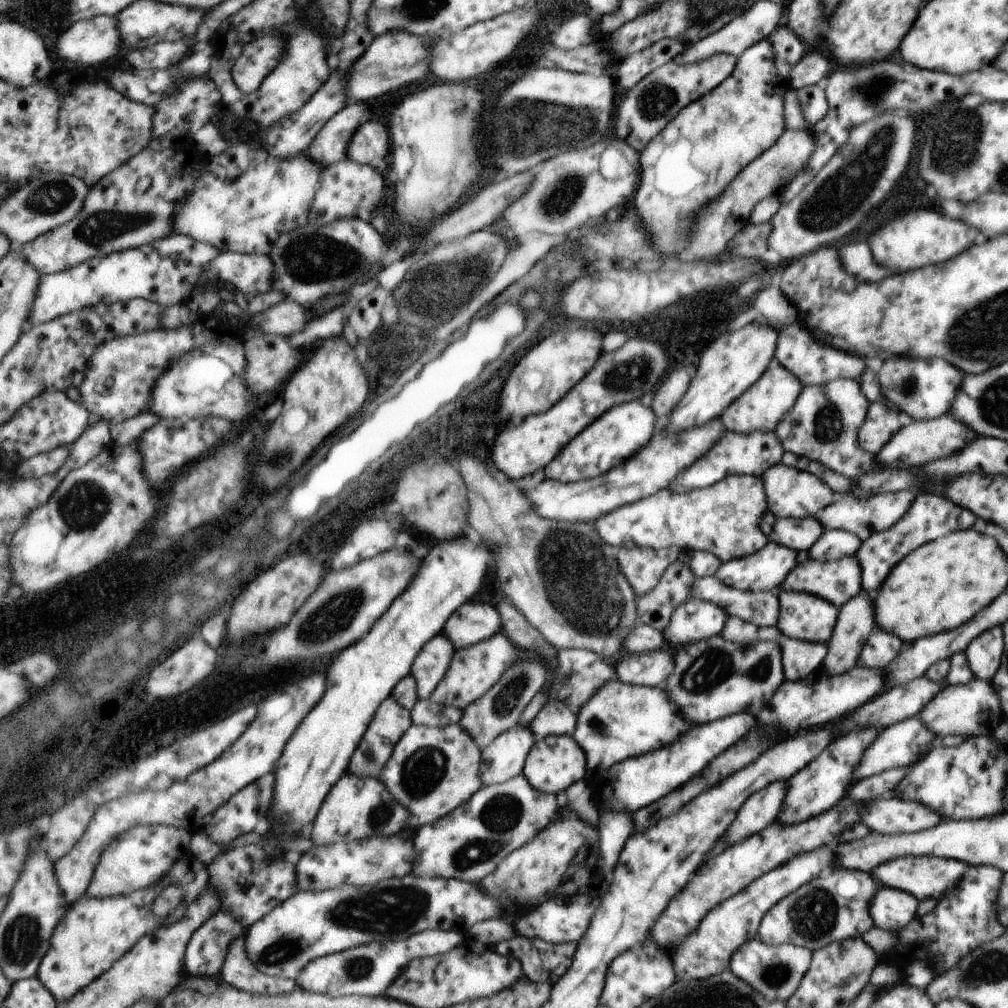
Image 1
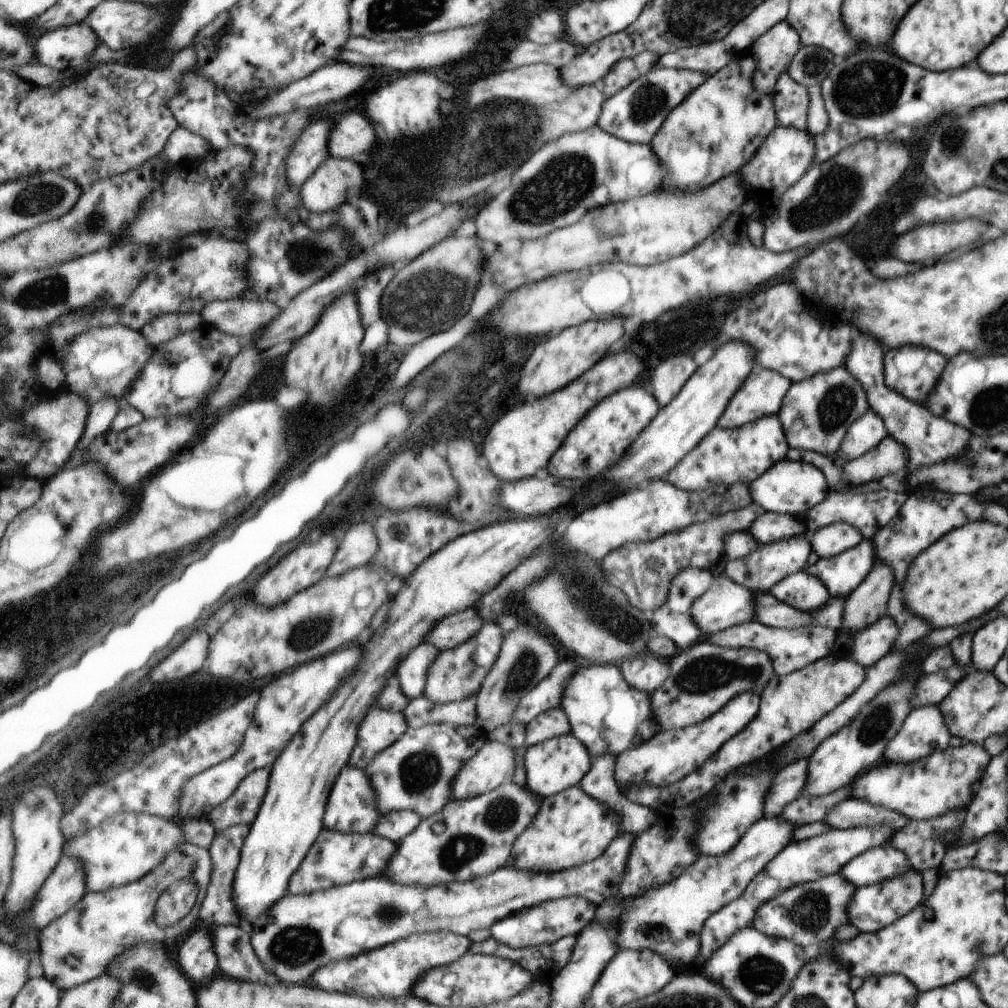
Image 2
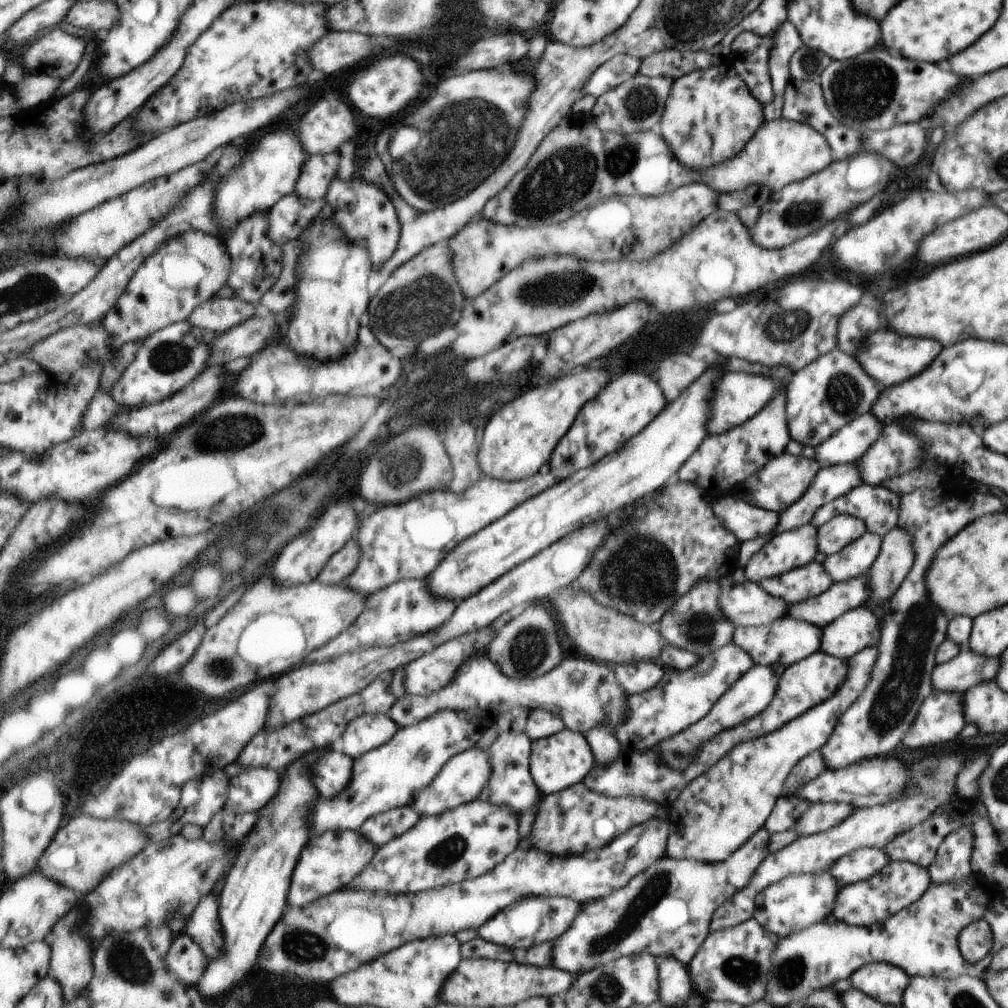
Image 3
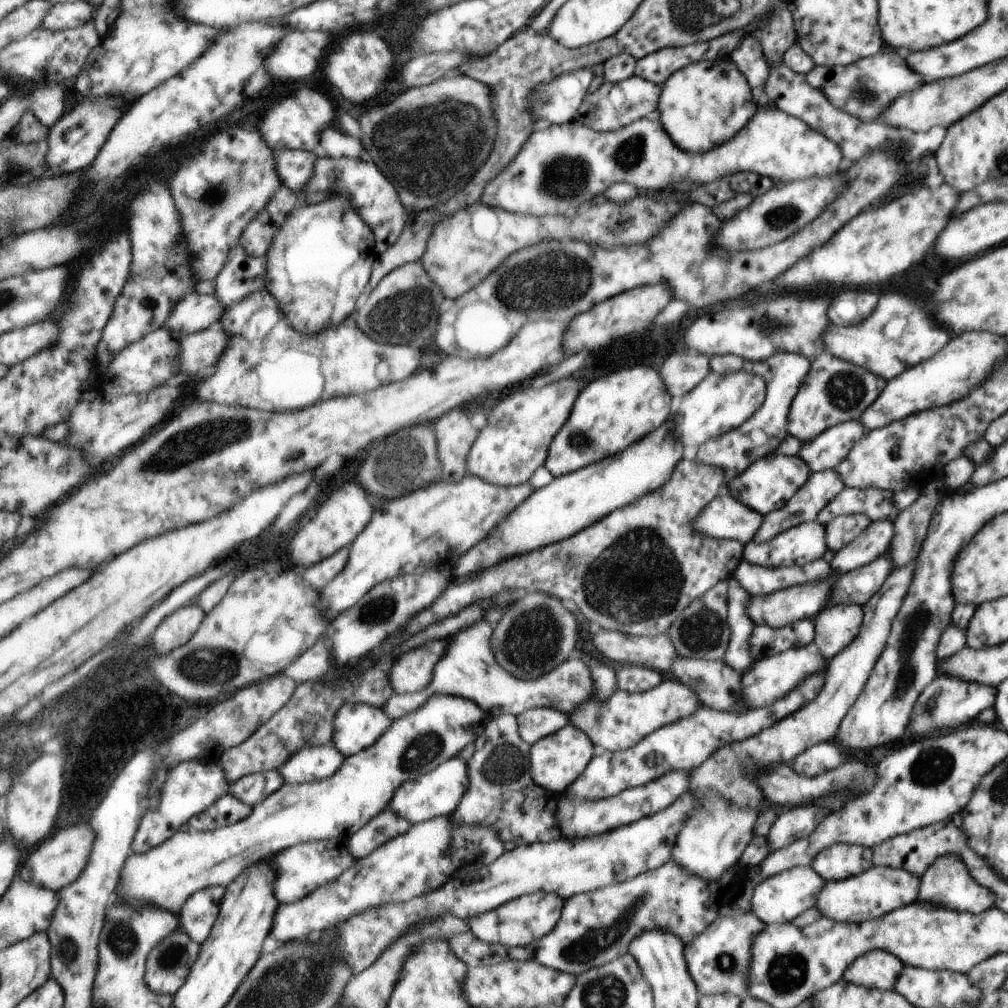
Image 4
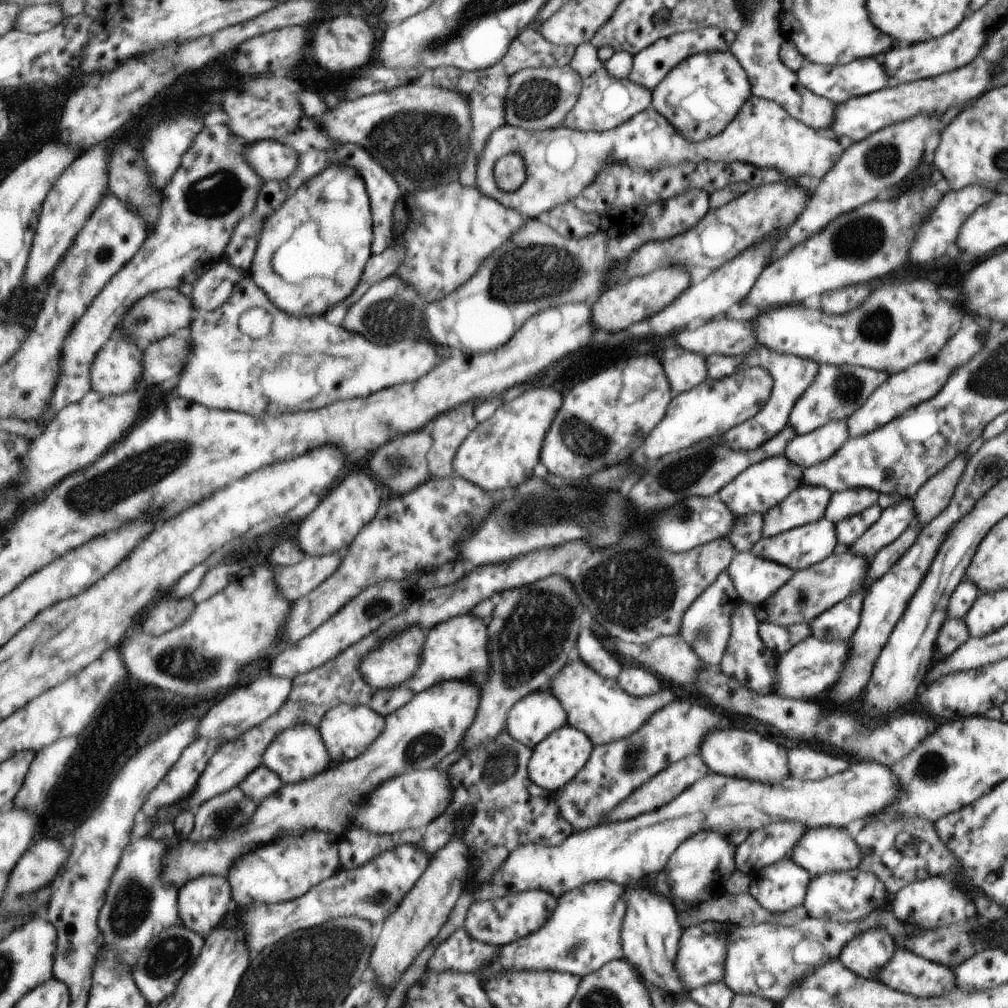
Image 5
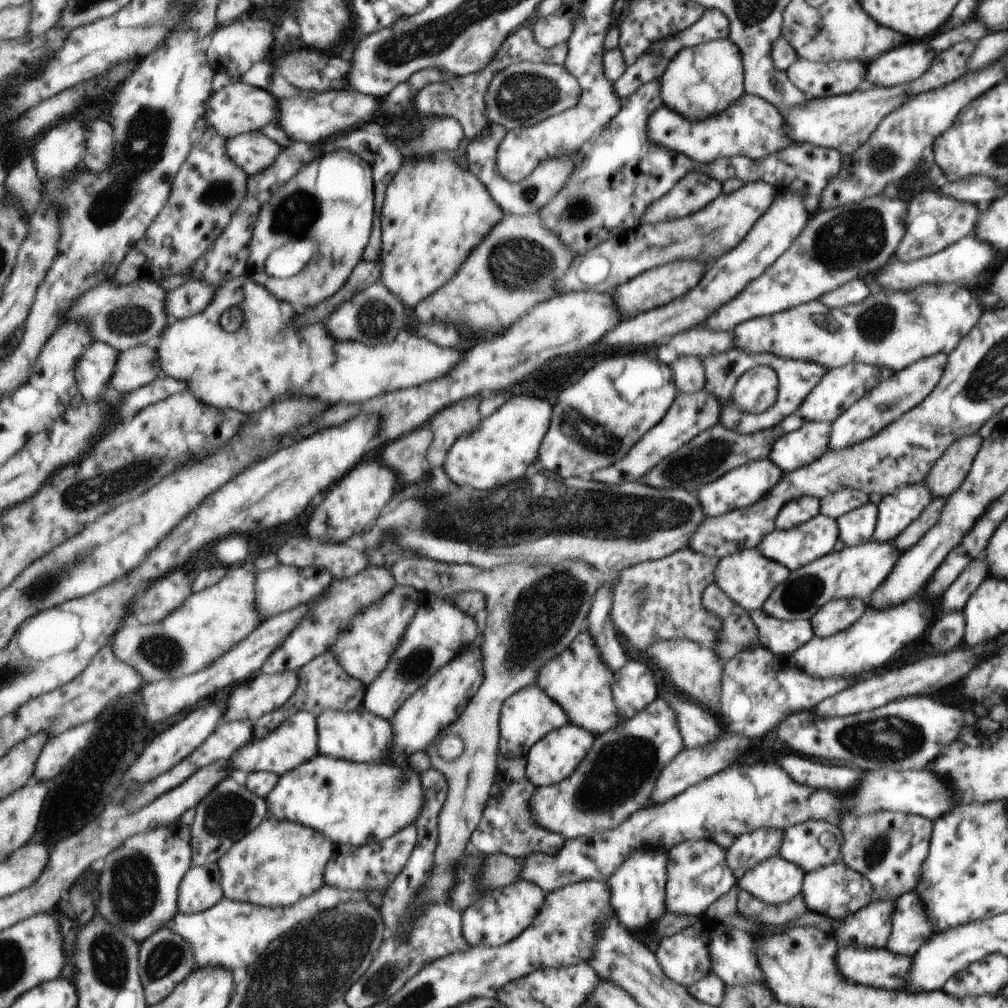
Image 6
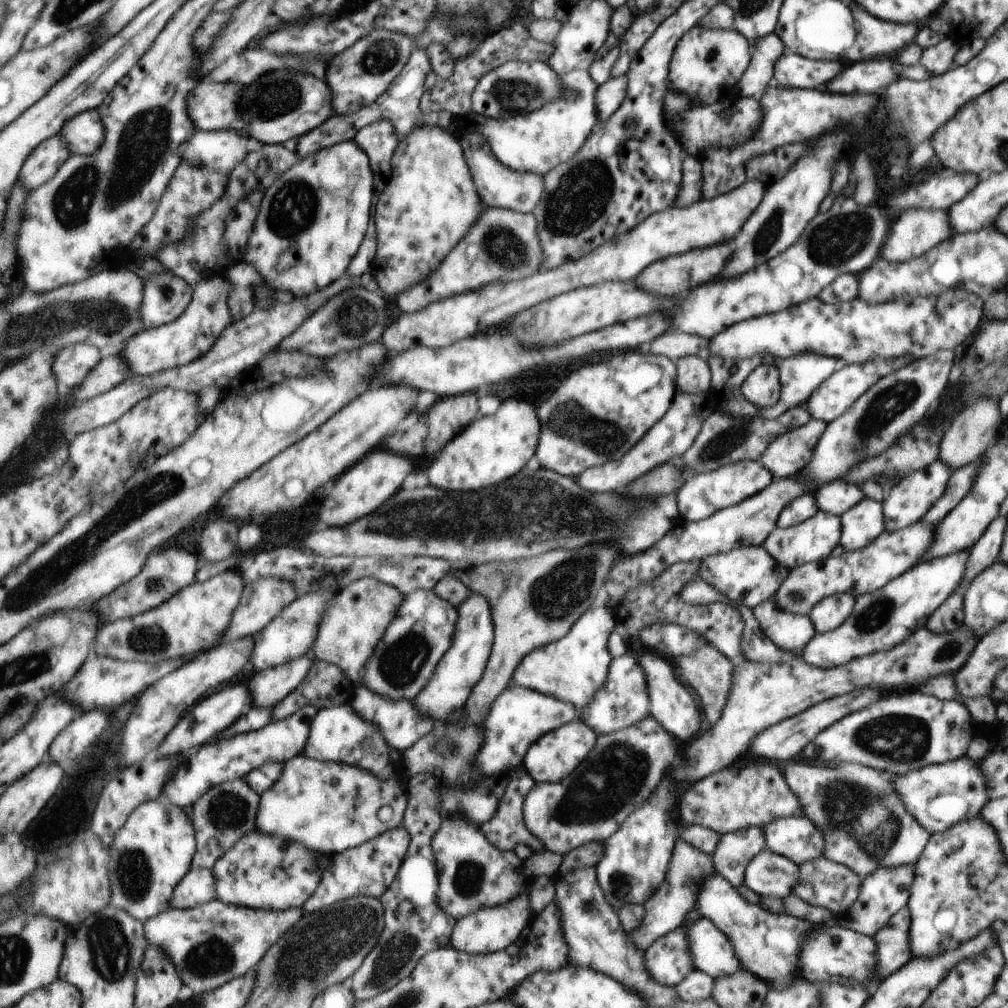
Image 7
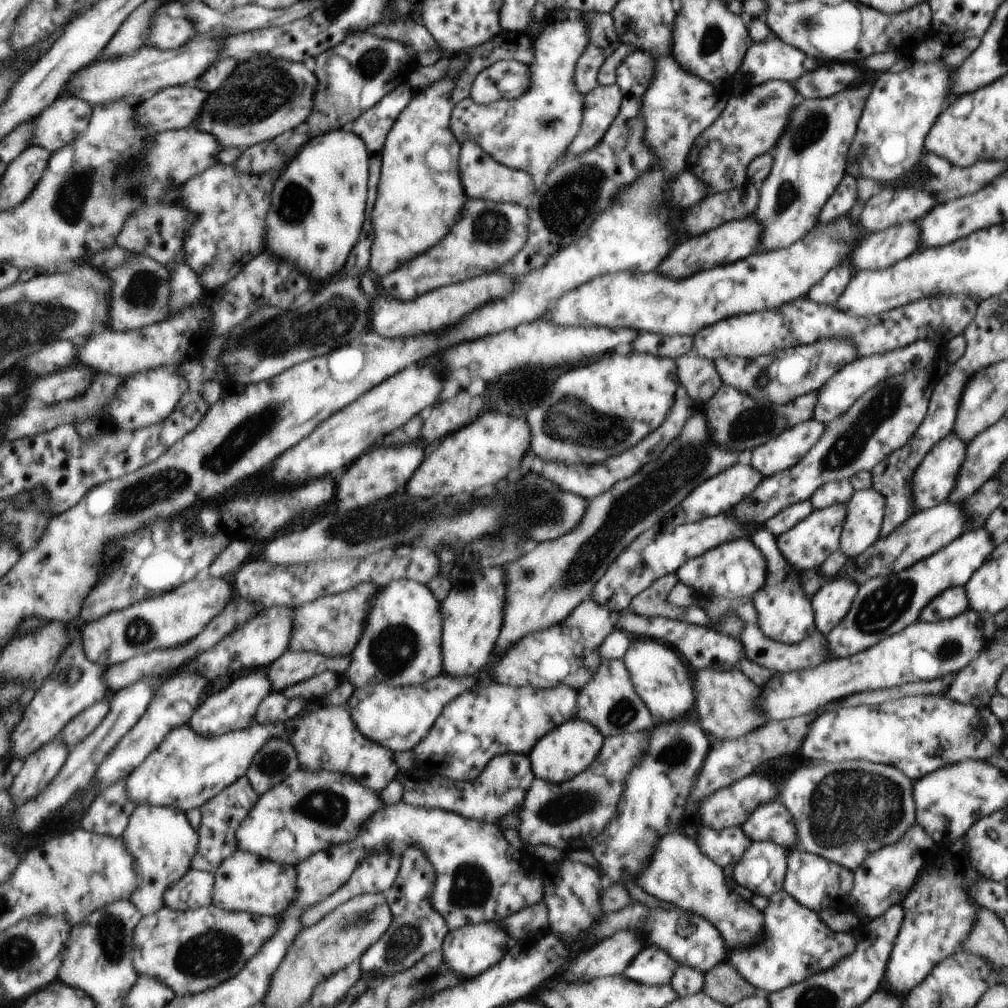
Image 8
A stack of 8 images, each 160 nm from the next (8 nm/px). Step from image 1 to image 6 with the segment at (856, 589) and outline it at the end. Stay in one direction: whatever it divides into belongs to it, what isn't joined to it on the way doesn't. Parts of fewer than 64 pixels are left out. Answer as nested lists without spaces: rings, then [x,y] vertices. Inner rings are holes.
[[[925,482],[902,486],[893,494],[883,495],[876,504],[878,520],[870,540],[876,543],[891,543],[921,514],[932,499],[932,494]]]

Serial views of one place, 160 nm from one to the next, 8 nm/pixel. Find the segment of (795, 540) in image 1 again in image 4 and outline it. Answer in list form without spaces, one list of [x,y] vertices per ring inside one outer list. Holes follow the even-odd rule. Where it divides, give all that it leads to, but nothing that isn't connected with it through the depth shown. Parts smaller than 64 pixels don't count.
[[[722,491],[708,505],[699,510],[691,526],[701,538],[732,539],[742,545],[754,539],[762,516]]]

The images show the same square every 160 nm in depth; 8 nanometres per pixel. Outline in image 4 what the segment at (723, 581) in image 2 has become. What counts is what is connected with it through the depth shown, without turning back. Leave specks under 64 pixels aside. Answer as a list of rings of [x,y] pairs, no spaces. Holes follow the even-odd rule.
[[[831,568],[829,576],[823,578],[823,580],[805,582],[803,585],[791,586],[763,597],[750,597],[748,613],[751,621],[754,625],[765,624],[769,628],[777,629],[791,625],[792,622],[798,622],[799,620],[813,620],[830,604],[831,594],[834,593],[836,583],[839,580],[840,575]]]

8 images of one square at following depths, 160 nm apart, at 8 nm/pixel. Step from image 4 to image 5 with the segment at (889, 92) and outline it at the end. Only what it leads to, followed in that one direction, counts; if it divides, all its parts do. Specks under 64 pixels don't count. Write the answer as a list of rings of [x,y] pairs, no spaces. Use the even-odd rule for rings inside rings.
[[[865,57],[855,59],[844,65],[818,65],[804,59],[801,68],[796,72],[798,81],[806,87],[807,91],[814,91],[820,97],[830,99],[832,103],[841,104],[860,97],[886,89],[892,86],[890,75],[886,73],[886,68],[882,65],[880,58]]]

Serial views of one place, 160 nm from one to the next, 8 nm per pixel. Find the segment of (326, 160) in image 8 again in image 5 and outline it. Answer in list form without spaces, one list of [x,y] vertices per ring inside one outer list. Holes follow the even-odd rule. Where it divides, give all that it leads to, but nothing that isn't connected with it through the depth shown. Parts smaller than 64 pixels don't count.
[[[335,164],[291,192],[285,204],[266,220],[248,273],[279,308],[296,317],[325,316],[334,306],[345,302],[359,286],[367,263],[374,255],[374,216],[371,216],[370,194],[363,180],[355,168]],[[297,230],[311,230],[321,242],[321,272],[301,284],[284,279],[273,266],[275,253]]]

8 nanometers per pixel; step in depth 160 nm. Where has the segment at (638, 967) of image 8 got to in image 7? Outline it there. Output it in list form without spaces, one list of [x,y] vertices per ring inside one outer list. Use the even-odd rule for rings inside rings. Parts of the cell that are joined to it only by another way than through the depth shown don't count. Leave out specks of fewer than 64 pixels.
[[[681,925],[657,938],[643,954],[647,974],[663,986],[675,987],[694,970],[689,944]]]

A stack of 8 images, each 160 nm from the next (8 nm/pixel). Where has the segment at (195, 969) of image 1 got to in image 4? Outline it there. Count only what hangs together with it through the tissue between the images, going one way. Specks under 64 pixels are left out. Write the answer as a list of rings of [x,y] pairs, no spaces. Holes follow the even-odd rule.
[[[179,930],[165,938],[150,953],[146,965],[146,984],[159,996],[174,996],[190,978],[202,946]]]

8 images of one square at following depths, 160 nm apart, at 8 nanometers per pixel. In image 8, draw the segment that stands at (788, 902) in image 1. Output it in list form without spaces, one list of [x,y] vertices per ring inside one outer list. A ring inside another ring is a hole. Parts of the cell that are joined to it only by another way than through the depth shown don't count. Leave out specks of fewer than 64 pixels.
[[[751,841],[734,864],[730,879],[751,895],[768,897],[785,883],[785,850],[777,843]]]

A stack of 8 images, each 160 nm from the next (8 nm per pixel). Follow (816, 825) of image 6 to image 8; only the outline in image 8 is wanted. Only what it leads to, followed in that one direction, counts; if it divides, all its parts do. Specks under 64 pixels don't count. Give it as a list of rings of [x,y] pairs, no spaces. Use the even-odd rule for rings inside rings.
[[[775,800],[759,805],[741,827],[751,841],[769,841],[787,850],[797,849],[798,832],[794,819],[790,811]]]

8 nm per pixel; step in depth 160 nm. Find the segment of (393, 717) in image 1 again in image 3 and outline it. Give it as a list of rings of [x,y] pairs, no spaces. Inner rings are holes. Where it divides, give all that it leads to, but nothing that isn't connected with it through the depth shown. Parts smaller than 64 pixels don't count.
[[[366,714],[348,724],[341,752],[358,759],[373,749],[387,744],[399,732],[398,722],[389,714]]]

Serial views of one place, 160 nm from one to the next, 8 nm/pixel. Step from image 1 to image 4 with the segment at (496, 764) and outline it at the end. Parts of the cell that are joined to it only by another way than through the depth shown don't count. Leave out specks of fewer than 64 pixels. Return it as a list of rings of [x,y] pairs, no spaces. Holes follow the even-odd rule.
[[[454,757],[453,759],[441,764],[433,772],[429,772],[421,778],[411,780],[406,783],[391,800],[390,806],[393,814],[401,816],[403,820],[411,822],[412,826],[435,820],[441,816],[450,817],[457,810],[467,788],[471,784],[469,778],[469,764],[463,758]]]

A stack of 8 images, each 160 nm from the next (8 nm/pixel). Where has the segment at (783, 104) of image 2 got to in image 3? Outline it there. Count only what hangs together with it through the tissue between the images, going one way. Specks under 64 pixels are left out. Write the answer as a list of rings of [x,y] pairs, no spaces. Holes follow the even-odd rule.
[[[787,20],[783,21],[772,35],[774,43],[770,50],[768,71],[774,97],[771,104],[765,105],[767,122],[782,118],[784,90],[791,80],[788,62],[791,55],[802,45],[795,27]]]

